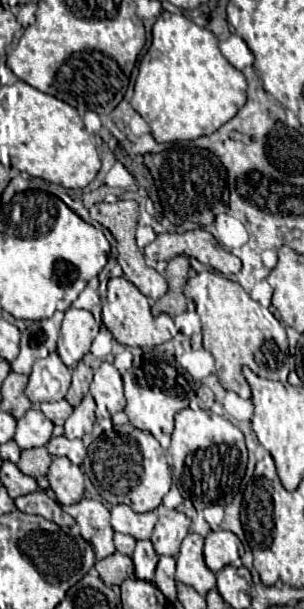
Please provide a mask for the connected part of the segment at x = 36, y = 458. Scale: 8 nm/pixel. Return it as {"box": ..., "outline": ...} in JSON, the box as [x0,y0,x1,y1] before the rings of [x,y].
{"box":[18,446,52,478],"outline":[[[42,446],[42,448],[24,450],[24,452],[22,452],[22,458],[20,458],[20,462],[18,462],[18,468],[20,468],[20,472],[24,472],[26,476],[40,478],[40,476],[46,476],[46,470],[50,468],[50,462],[52,462],[52,456],[50,456],[48,450]]]}

